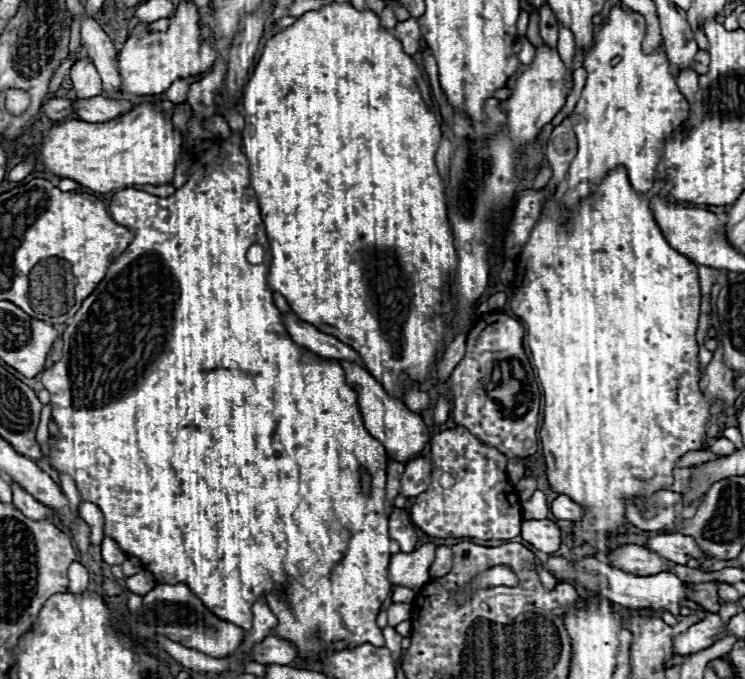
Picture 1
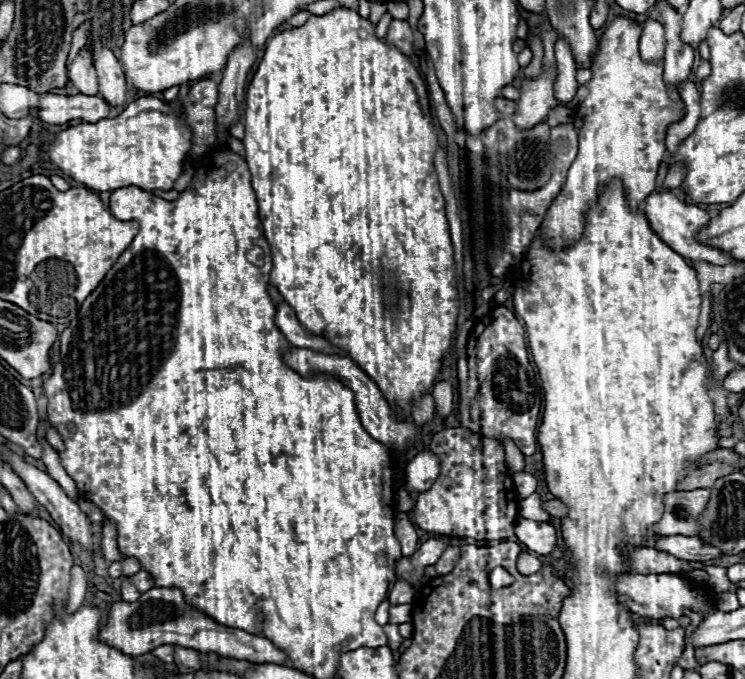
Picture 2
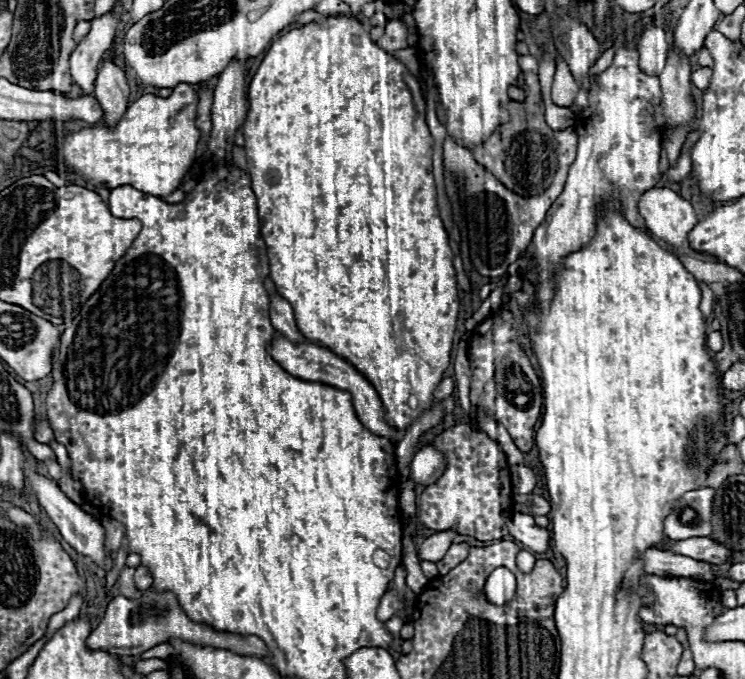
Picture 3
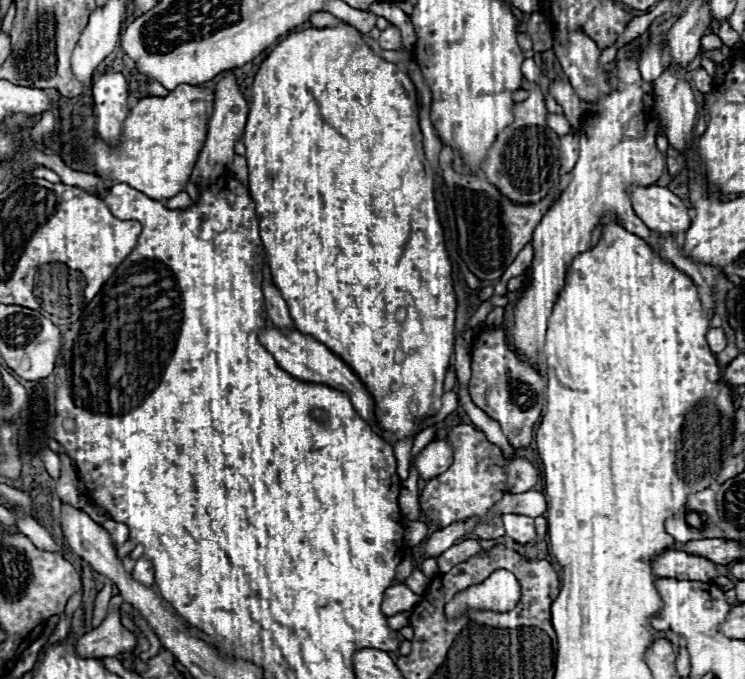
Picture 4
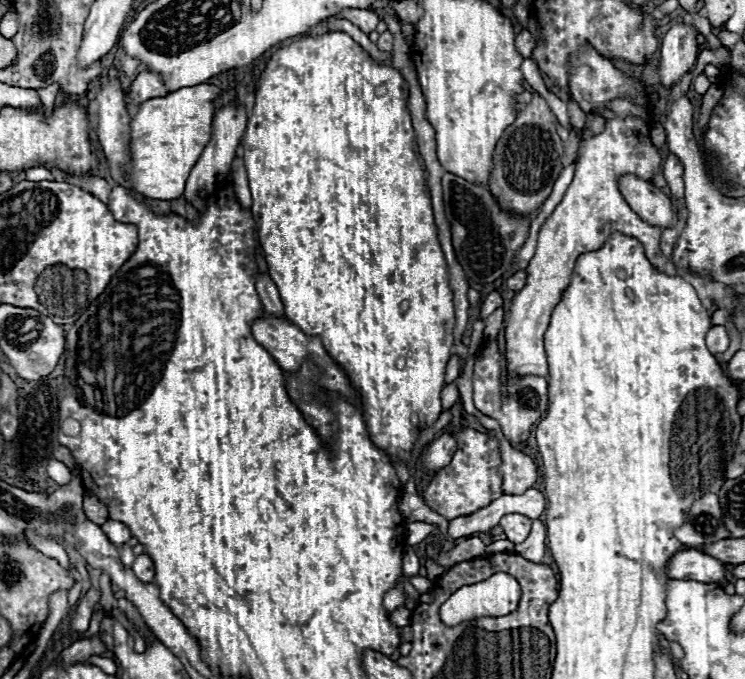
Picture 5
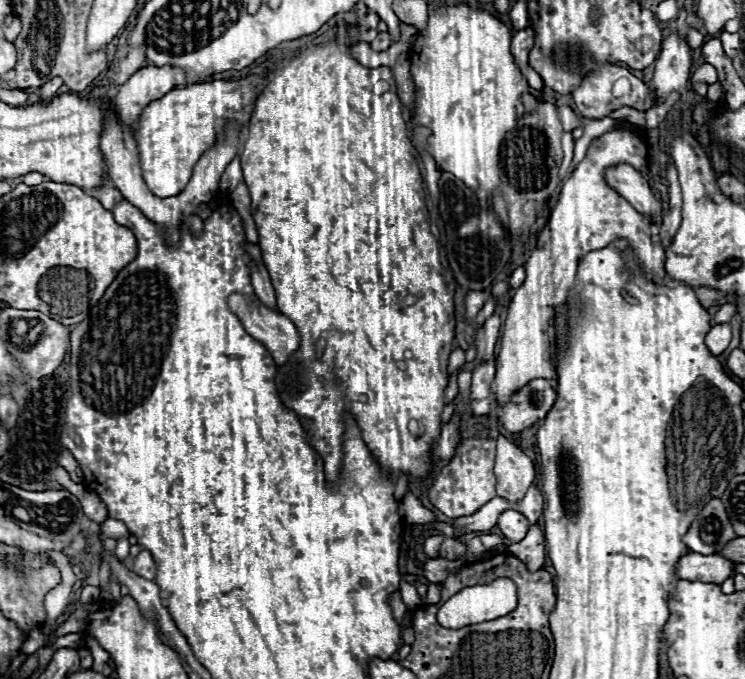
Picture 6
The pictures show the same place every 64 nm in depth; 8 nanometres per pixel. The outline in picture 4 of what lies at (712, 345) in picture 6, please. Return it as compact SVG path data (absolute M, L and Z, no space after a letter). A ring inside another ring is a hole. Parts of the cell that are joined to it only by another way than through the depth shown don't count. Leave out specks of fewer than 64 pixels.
M710 328L706 338L708 338L708 346L710 346L710 350L714 354L718 354L718 352L722 352L726 348L726 338L724 338L724 332L720 328Z

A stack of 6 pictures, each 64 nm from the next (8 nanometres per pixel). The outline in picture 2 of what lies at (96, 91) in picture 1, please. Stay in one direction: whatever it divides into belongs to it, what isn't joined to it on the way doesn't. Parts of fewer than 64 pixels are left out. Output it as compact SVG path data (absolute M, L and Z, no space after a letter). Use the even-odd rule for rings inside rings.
M80 50L76 60L72 62L72 66L68 68L68 74L70 74L74 88L80 94L86 94L86 96L98 94L98 76L94 70L94 60L92 60L90 50Z

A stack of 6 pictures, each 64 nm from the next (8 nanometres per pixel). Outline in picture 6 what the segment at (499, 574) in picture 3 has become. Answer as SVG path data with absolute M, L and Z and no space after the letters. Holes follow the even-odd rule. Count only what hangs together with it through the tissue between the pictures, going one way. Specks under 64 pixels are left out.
M496 578L488 584L476 584L476 586L468 586L462 588L460 592L456 592L452 598L448 598L442 606L440 606L440 614L438 614L438 622L444 628L462 628L466 624L478 624L478 622L486 622L486 620L494 620L500 616L510 614L518 604L518 596L516 596L516 584L510 578Z

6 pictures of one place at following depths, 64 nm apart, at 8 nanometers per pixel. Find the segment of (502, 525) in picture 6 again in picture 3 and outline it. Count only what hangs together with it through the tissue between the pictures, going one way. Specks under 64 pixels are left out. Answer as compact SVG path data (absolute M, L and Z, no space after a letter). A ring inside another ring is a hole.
M514 514L510 520L508 520L508 528L510 528L510 534L522 542L526 548L530 548L532 552L538 552L538 554L544 554L548 548L550 548L550 530L548 528L540 528L536 526L534 518L532 516L526 516L526 514Z

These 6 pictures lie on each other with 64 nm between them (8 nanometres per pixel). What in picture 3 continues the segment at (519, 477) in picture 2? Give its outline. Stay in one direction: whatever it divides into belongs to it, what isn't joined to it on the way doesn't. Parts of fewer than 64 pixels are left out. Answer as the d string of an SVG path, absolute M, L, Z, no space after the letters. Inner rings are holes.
M512 466L510 478L512 478L512 486L514 486L516 494L530 494L536 486L536 476L526 466Z

